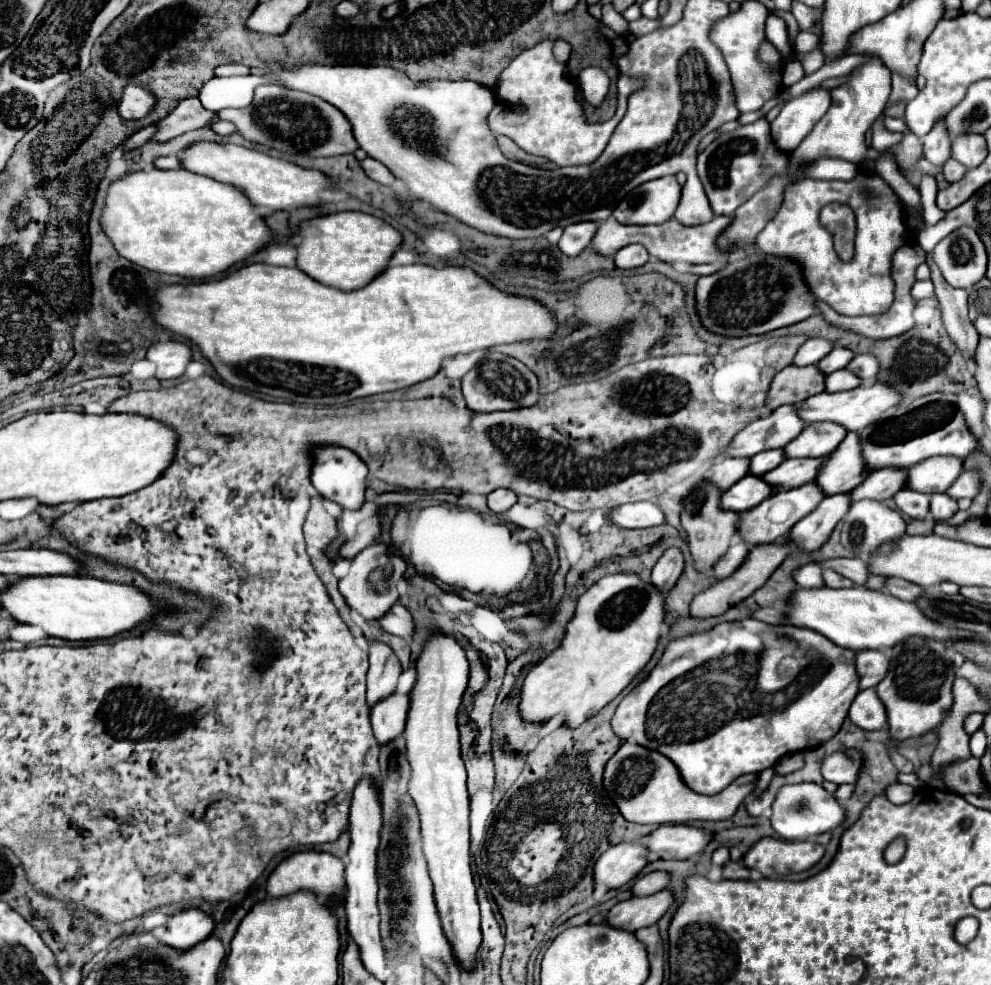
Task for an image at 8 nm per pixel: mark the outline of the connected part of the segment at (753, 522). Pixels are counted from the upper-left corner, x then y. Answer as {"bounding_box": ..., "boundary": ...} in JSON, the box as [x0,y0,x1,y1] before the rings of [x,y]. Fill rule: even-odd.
{"bounding_box":[738,483,824,545],"boundary":[[[806,483],[806,485],[790,489],[790,491],[778,491],[778,493],[770,495],[770,499],[764,499],[758,507],[752,507],[740,515],[738,535],[750,545],[776,543],[786,535],[786,531],[792,529],[794,523],[798,523],[802,517],[806,517],[822,499],[824,499],[824,495],[814,483]]]}

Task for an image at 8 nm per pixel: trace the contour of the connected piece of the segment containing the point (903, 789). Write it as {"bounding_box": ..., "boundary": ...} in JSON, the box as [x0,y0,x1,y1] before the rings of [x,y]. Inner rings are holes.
{"bounding_box":[886,785,914,805],"boundary":[[[892,785],[890,789],[886,789],[886,797],[896,805],[908,803],[912,795],[914,795],[914,789],[910,785]]]}

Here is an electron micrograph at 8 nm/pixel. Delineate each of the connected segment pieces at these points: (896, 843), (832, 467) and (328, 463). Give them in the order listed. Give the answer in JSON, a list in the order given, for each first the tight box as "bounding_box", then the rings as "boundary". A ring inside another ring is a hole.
[{"bounding_box":[884,837,906,863],"boundary":[[[898,837],[898,839],[894,839],[894,841],[886,847],[886,851],[884,851],[884,859],[886,859],[888,863],[898,863],[898,861],[902,859],[904,851],[906,851],[906,843],[904,843],[902,837]]]},{"bounding_box":[818,433,868,497],"boundary":[[[846,433],[846,439],[822,461],[822,467],[818,469],[818,487],[826,491],[826,497],[848,493],[852,487],[864,481],[868,475],[862,455],[860,455],[860,443],[858,433]]]},{"bounding_box":[312,447,368,511],"boundary":[[[318,447],[314,451],[312,485],[322,497],[338,503],[342,509],[358,511],[364,505],[366,475],[368,475],[368,467],[362,463],[362,459],[344,447]]]}]

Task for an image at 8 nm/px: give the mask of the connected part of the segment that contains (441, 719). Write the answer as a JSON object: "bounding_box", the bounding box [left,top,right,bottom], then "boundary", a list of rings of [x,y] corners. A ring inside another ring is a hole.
{"bounding_box":[406,631,482,969],"boundary":[[[442,631],[430,633],[426,639],[426,647],[422,655],[416,659],[416,683],[408,693],[408,717],[406,717],[406,759],[410,759],[410,795],[418,807],[420,823],[422,823],[422,839],[424,839],[424,857],[428,861],[430,879],[434,883],[434,901],[438,905],[442,931],[452,945],[454,957],[466,967],[472,969],[478,945],[482,941],[480,935],[480,911],[476,901],[476,887],[470,869],[470,833],[468,833],[468,791],[466,791],[466,769],[460,757],[460,735],[458,735],[458,707],[462,705],[462,695],[466,693],[470,679],[470,663],[466,653],[456,643],[454,637],[444,635]]]}

